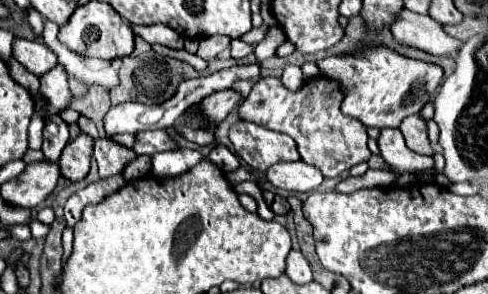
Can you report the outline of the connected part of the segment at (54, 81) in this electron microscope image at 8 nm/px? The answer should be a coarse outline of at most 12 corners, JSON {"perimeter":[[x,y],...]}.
{"perimeter":[[61,64],[39,76],[47,102],[45,116],[69,106],[65,68]]}

